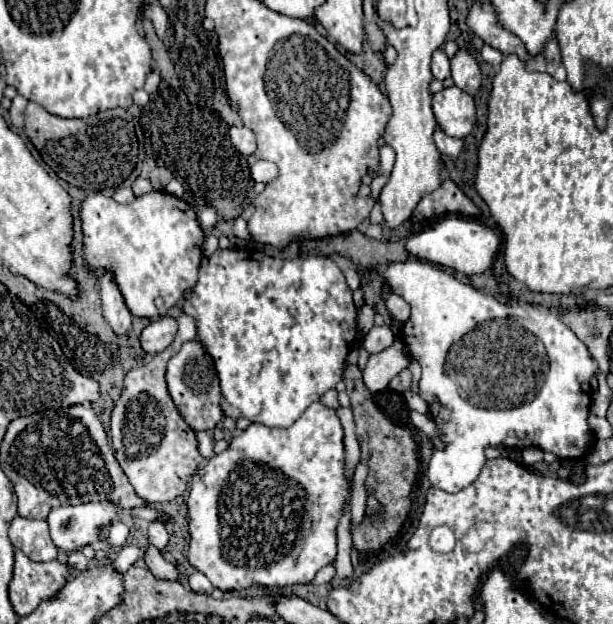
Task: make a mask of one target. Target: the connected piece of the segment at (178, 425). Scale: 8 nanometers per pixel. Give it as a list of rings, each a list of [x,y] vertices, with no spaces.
[[[183,313],[177,319],[177,327],[177,335],[165,351],[157,353],[149,363],[131,369],[123,377],[123,391],[111,411],[111,441],[115,459],[125,471],[129,483],[135,487],[135,493],[147,505],[165,503],[183,495],[191,477],[203,463],[203,457],[197,451],[195,431],[175,409],[165,383],[167,361],[181,349],[185,341],[195,339],[195,321],[189,315]]]

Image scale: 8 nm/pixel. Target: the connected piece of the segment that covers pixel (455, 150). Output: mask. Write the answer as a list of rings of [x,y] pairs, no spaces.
[[[437,129],[437,131],[435,131],[433,139],[435,139],[435,145],[437,145],[437,149],[441,151],[441,155],[443,155],[445,159],[455,161],[455,157],[459,157],[459,155],[461,155],[461,151],[463,151],[463,141],[461,141],[461,139],[447,137],[441,129]]]

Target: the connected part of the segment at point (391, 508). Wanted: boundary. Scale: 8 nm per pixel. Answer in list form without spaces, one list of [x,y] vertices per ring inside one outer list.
[[[345,365],[345,383],[347,383],[347,395],[351,399],[351,409],[355,415],[357,439],[361,445],[361,463],[369,467],[365,483],[375,491],[377,499],[385,505],[385,521],[379,523],[379,527],[373,527],[367,521],[363,521],[359,527],[353,529],[351,533],[353,547],[357,549],[357,553],[377,553],[399,535],[399,531],[411,517],[411,491],[419,476],[418,445],[409,427],[395,425],[373,403],[371,391],[367,391],[361,371],[357,367]]]

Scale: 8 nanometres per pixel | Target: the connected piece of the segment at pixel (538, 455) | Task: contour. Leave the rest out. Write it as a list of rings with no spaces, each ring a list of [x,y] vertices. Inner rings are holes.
[[[527,447],[527,449],[523,449],[521,455],[523,455],[523,461],[527,465],[533,465],[537,461],[543,461],[543,451],[539,447]]]

